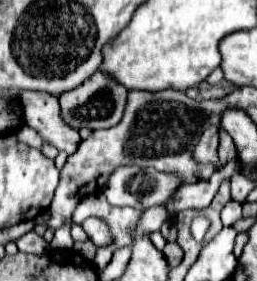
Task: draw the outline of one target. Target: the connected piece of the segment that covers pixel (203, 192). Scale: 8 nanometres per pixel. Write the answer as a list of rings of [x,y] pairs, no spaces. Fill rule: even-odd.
[[[228,162],[220,172],[214,172],[210,180],[206,182],[196,182],[196,184],[190,184],[190,186],[182,186],[178,190],[178,194],[166,204],[168,208],[169,217],[174,217],[178,210],[184,210],[184,208],[206,208],[214,194],[218,192],[218,186],[224,178],[230,178],[232,174],[236,172],[236,162]]]

